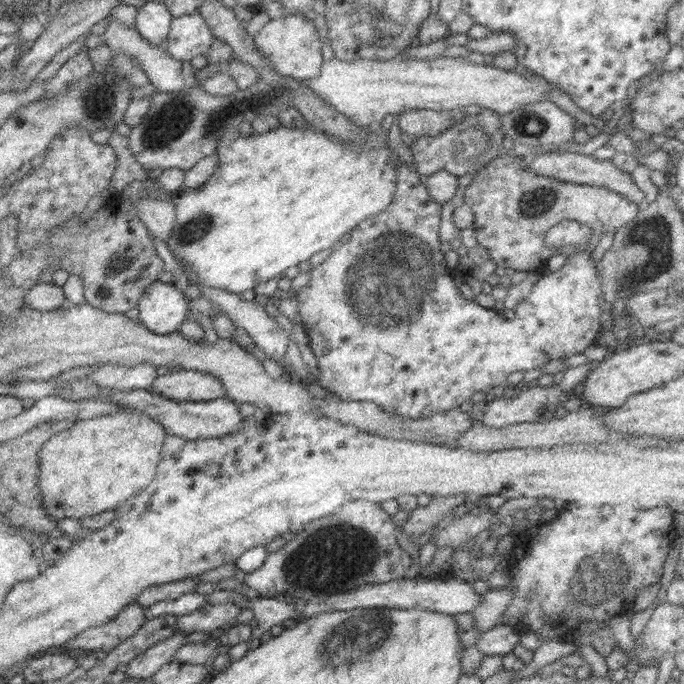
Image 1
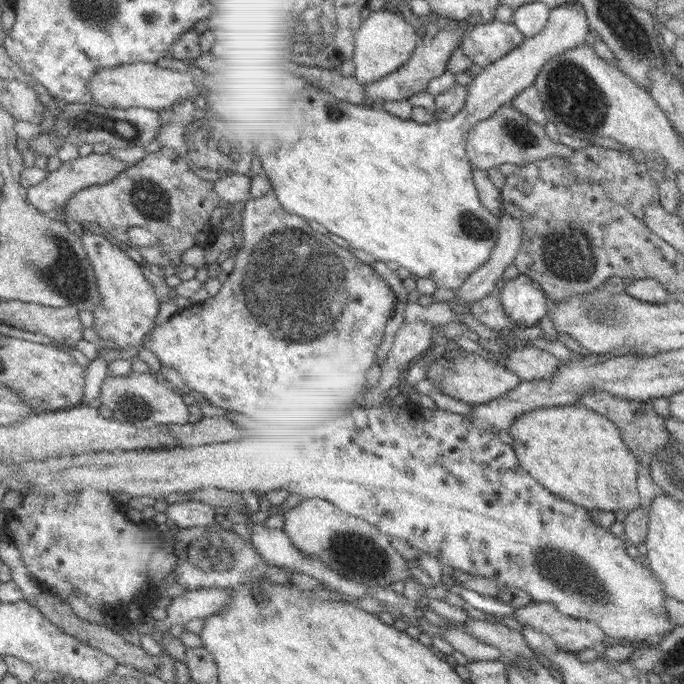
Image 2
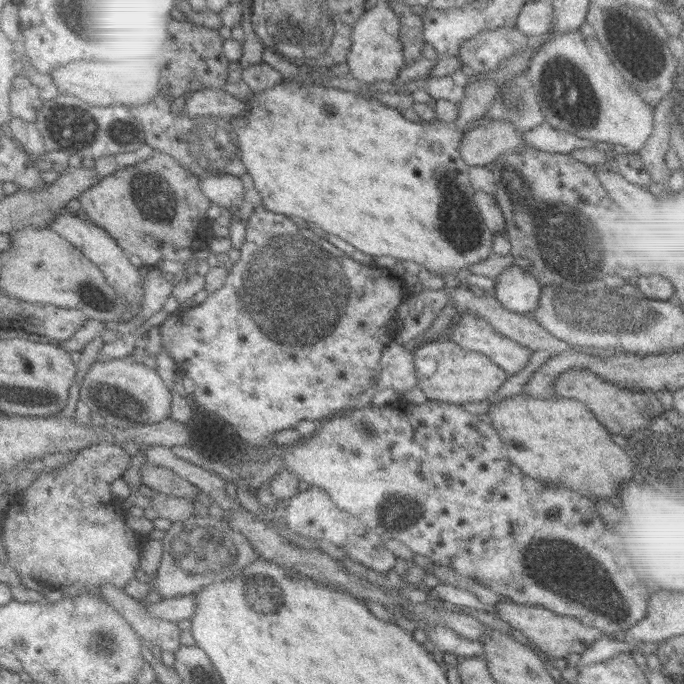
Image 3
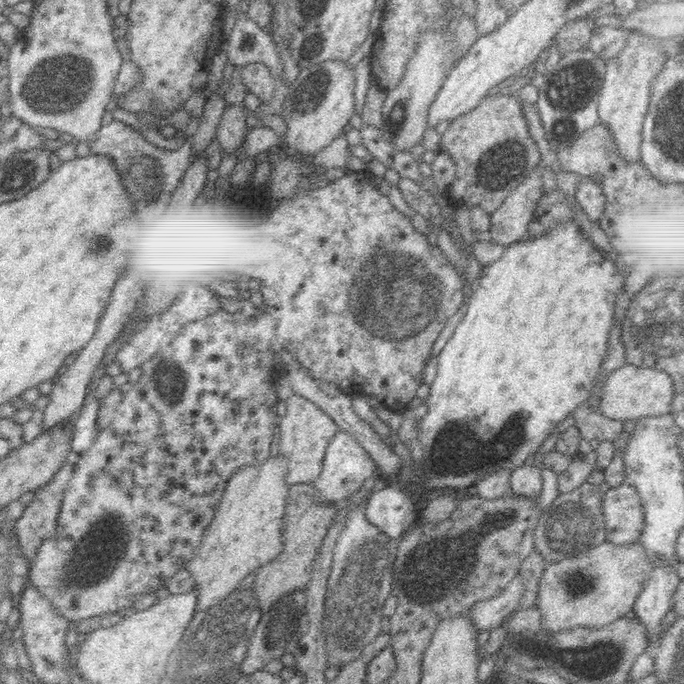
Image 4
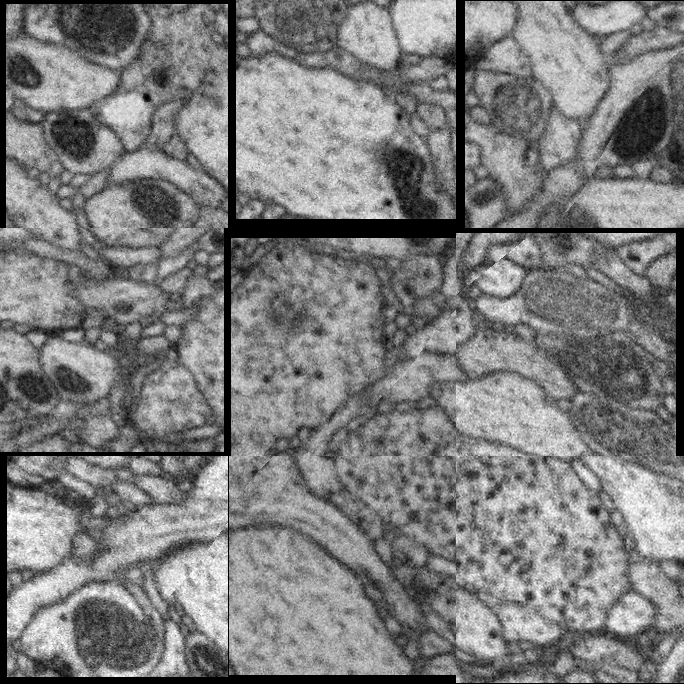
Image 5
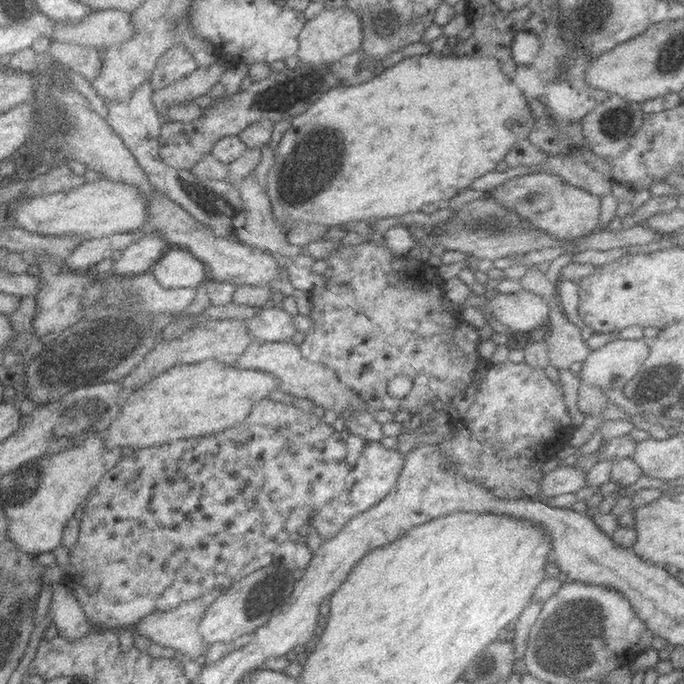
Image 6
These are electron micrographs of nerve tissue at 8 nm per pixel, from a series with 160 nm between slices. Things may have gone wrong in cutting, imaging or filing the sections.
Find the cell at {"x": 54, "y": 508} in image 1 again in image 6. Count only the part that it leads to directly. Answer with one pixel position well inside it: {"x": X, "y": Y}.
{"x": 197, "y": 401}

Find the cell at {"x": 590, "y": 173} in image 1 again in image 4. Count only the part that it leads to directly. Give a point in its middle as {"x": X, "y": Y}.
{"x": 489, "y": 18}

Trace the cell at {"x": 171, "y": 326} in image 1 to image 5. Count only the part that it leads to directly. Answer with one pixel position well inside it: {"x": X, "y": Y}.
{"x": 494, "y": 275}

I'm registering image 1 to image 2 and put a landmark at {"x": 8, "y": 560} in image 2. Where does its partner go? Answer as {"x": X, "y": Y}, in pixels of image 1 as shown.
{"x": 675, "y": 560}

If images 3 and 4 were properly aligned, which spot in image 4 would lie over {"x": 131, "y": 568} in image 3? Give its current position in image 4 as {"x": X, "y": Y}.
{"x": 132, "y": 116}

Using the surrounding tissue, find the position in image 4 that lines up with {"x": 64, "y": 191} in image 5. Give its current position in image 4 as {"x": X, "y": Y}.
{"x": 521, "y": 75}

